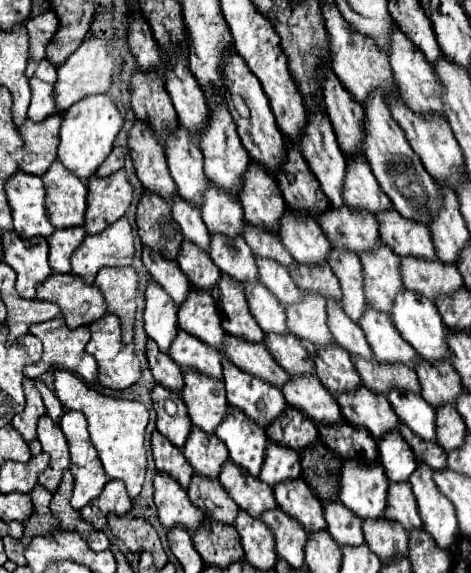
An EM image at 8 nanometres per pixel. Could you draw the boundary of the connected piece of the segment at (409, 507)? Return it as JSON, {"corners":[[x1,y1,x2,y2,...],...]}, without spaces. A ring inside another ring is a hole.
{"corners":[[410,482,388,486,388,504,386,504,386,510,384,510,384,518,400,522,408,532,412,528,422,526]]}

